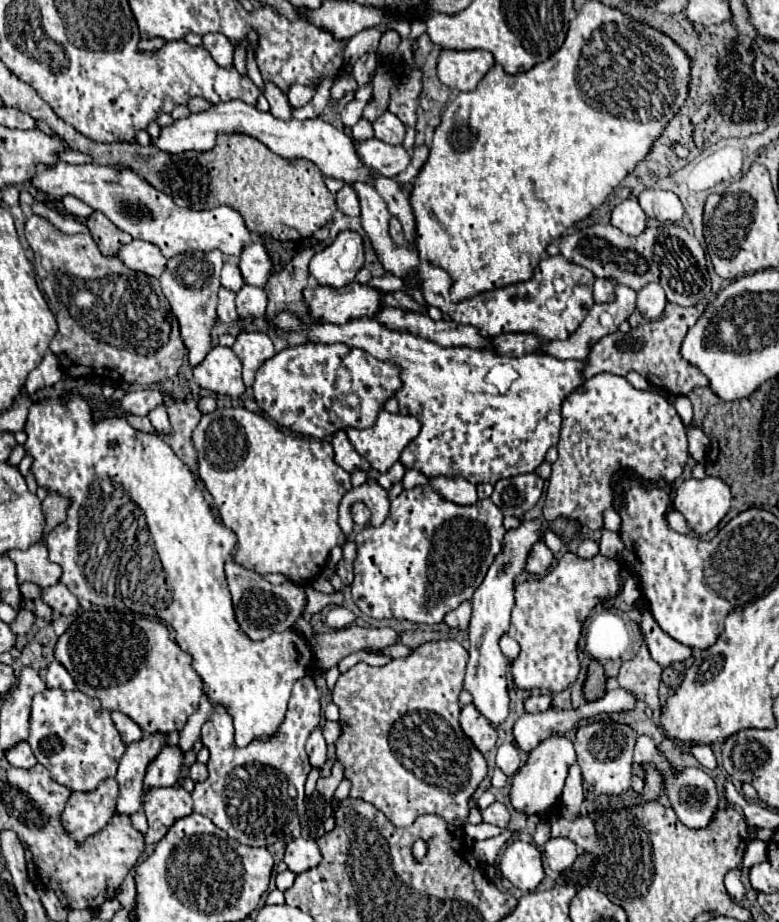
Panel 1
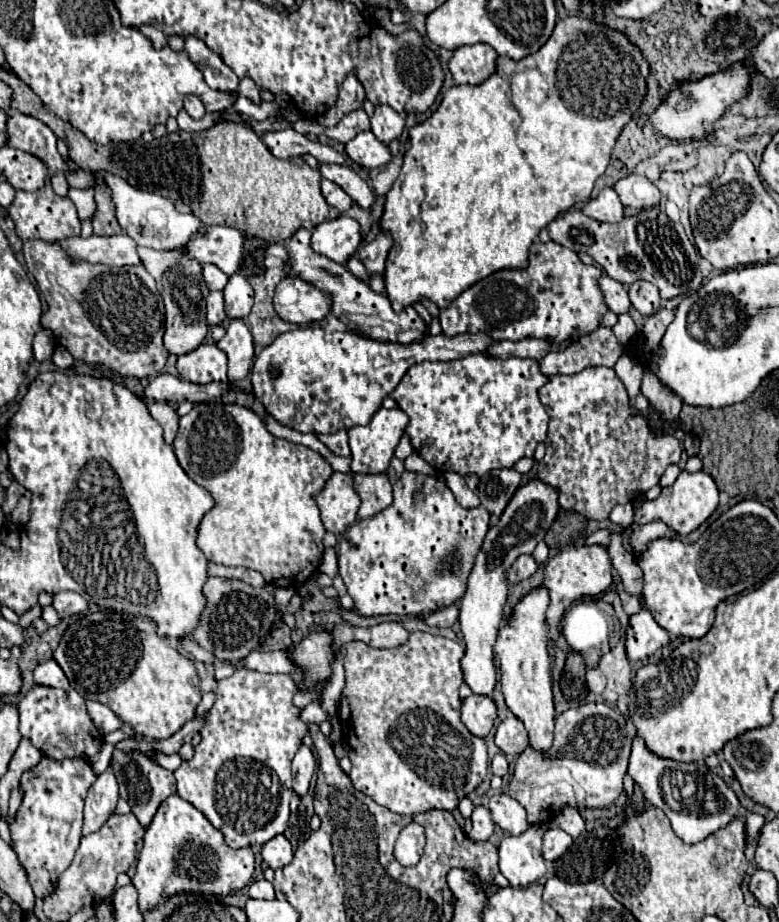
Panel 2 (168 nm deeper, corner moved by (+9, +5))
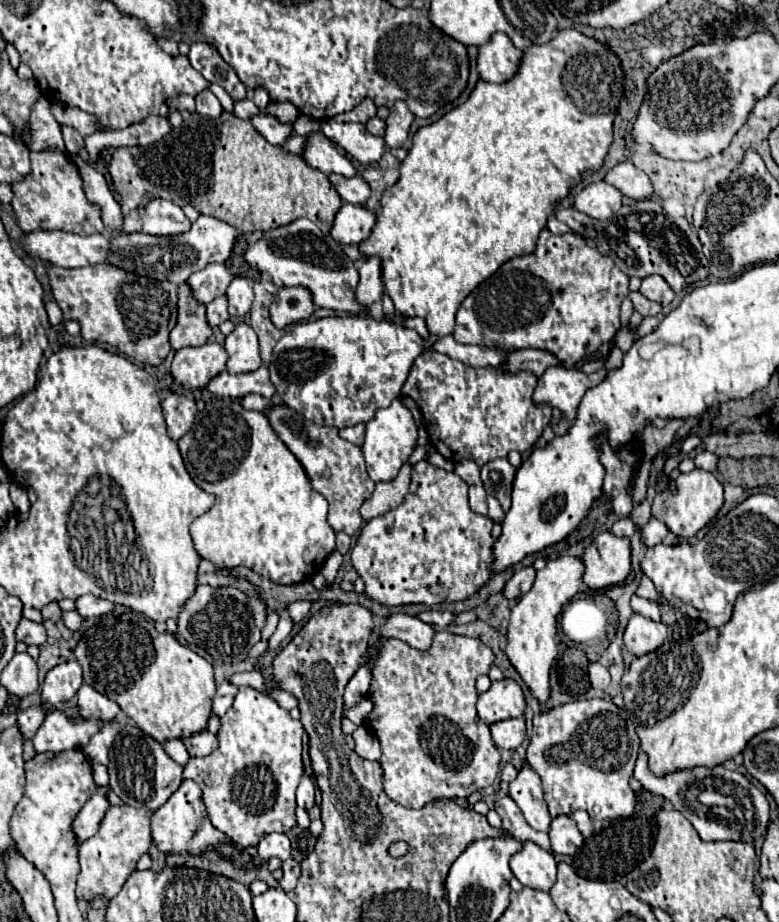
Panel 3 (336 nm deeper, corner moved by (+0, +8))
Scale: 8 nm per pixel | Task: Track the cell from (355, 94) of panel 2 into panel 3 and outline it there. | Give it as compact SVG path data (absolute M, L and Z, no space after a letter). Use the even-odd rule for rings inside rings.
M366 98L366 100L362 100L362 102L354 108L354 112L358 114L358 120L364 124L368 118L374 118L374 116L376 116L376 104L374 104L370 98Z

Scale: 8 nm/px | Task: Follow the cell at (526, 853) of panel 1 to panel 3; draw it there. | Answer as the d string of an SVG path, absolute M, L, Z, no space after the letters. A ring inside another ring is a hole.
M532 840L522 842L522 850L518 850L510 858L510 870L524 886L538 888L544 892L548 892L556 880L554 856Z

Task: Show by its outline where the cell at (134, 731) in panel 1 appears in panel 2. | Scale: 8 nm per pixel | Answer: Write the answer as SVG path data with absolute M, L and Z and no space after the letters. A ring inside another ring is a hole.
M87 701L87 713L91 717L91 721L95 723L95 727L101 731L101 733L111 733L115 729L121 727L121 721L119 717L103 703L97 703L97 701Z

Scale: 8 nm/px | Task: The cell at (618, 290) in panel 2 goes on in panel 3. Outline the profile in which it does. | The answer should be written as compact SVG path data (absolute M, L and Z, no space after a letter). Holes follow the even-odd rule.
M630 292L628 298L632 300L634 310L640 312L642 316L658 316L658 314L660 314L660 308L662 308L662 306L656 304L656 302L650 302L650 300L644 298L640 292Z

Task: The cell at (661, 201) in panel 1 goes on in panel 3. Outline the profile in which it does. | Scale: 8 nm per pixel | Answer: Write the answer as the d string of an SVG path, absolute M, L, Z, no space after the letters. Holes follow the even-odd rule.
M632 162L616 164L604 180L614 188L618 188L624 196L634 200L646 200L654 196L654 186L650 184L650 178Z

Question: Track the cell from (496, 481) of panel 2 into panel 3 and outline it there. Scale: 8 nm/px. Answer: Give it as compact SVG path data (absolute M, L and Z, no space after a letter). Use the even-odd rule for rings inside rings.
M498 458L482 466L484 488L490 496L494 496L500 502L504 512L510 510L510 492L512 492L514 476L516 476L516 468L506 458Z

